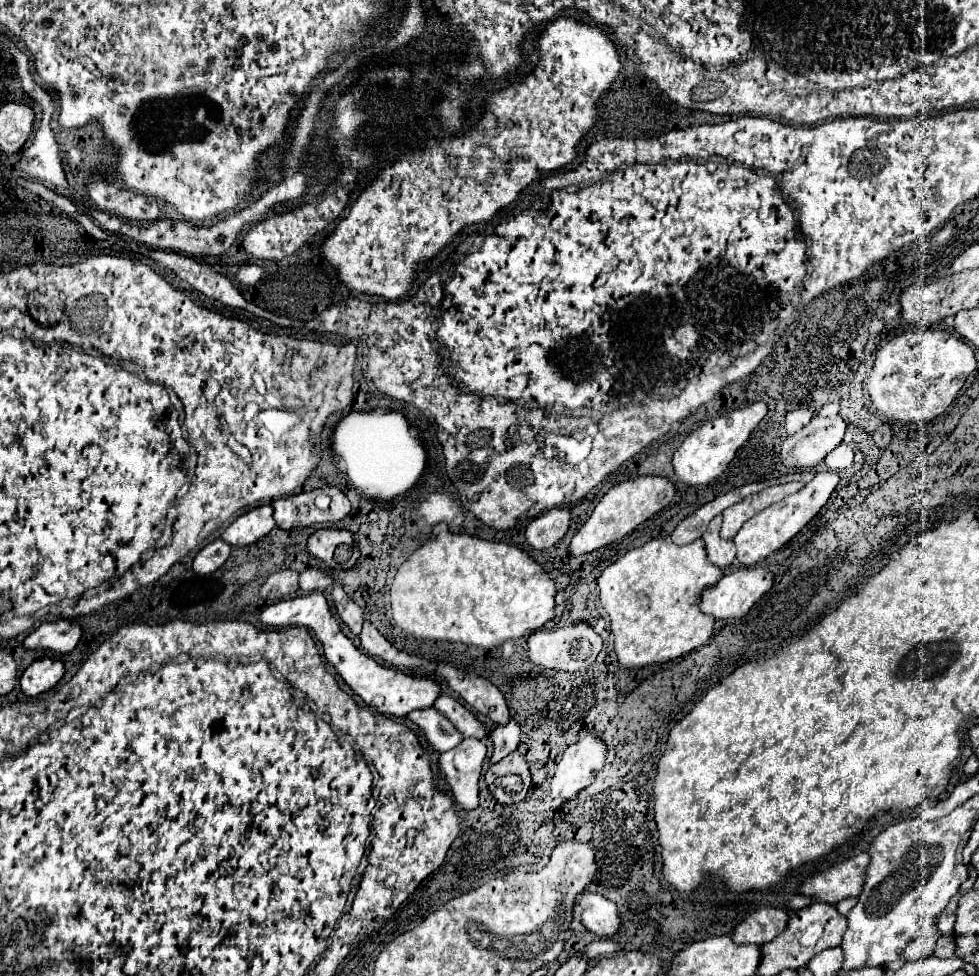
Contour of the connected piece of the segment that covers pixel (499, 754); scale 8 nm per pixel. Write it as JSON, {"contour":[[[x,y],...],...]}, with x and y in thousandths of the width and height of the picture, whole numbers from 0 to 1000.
{"contour":[[[521,737],[517,743],[509,743],[503,749],[503,759],[505,759],[503,782],[509,782],[519,772],[527,769],[529,761],[531,761],[531,743],[525,737]]]}

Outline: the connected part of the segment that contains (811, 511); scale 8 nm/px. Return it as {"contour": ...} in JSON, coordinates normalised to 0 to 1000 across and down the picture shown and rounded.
{"contour":[[[848,483],[834,485],[834,489],[829,493],[825,493],[815,505],[809,505],[807,509],[801,509],[799,513],[782,519],[780,524],[776,524],[768,532],[764,532],[750,550],[754,575],[760,581],[770,581],[778,573],[782,573],[787,567],[799,563],[840,522],[840,517],[848,511],[854,495],[856,495],[854,485],[848,485]]]}

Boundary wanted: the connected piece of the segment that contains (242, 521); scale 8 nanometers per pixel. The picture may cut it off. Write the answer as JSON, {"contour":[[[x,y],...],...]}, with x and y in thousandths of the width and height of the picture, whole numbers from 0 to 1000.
{"contour":[[[272,515],[241,530],[237,538],[227,546],[227,552],[239,560],[251,560],[274,548],[280,538],[282,536],[278,530],[278,517]]]}

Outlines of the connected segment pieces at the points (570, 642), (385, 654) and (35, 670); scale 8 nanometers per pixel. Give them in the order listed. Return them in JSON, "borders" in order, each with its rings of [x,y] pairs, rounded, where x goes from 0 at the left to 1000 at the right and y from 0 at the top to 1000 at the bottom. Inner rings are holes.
{"borders":[[[[586,638],[580,642],[570,642],[570,644],[552,644],[550,649],[543,649],[539,653],[539,669],[541,675],[547,681],[554,681],[558,685],[578,685],[578,688],[588,688],[597,681],[605,681],[615,665],[615,653],[607,649],[607,644],[601,638]],[[580,663],[582,663],[582,675],[580,675]],[[545,671],[550,671],[545,675]]],[[[372,636],[372,642],[370,642],[370,649],[368,649],[368,663],[376,669],[376,671],[382,671],[382,673],[388,673],[392,675],[394,679],[400,679],[400,675],[404,673],[404,665],[398,657],[392,655],[392,651],[378,638],[378,636]]],[[[43,673],[37,675],[20,694],[20,704],[25,712],[37,714],[49,706],[53,706],[65,692],[65,679],[59,675]]]]}

